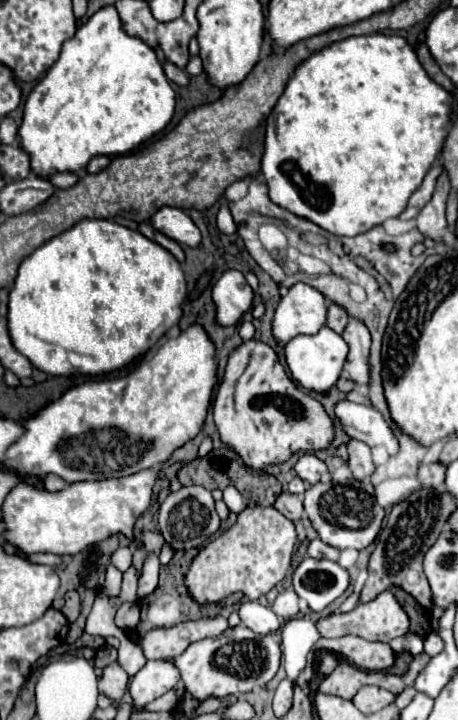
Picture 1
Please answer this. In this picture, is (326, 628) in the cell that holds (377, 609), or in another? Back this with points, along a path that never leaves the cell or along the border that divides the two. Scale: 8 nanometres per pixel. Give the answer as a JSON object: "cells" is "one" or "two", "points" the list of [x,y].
{"cells":"one","points":[[357,613]]}

